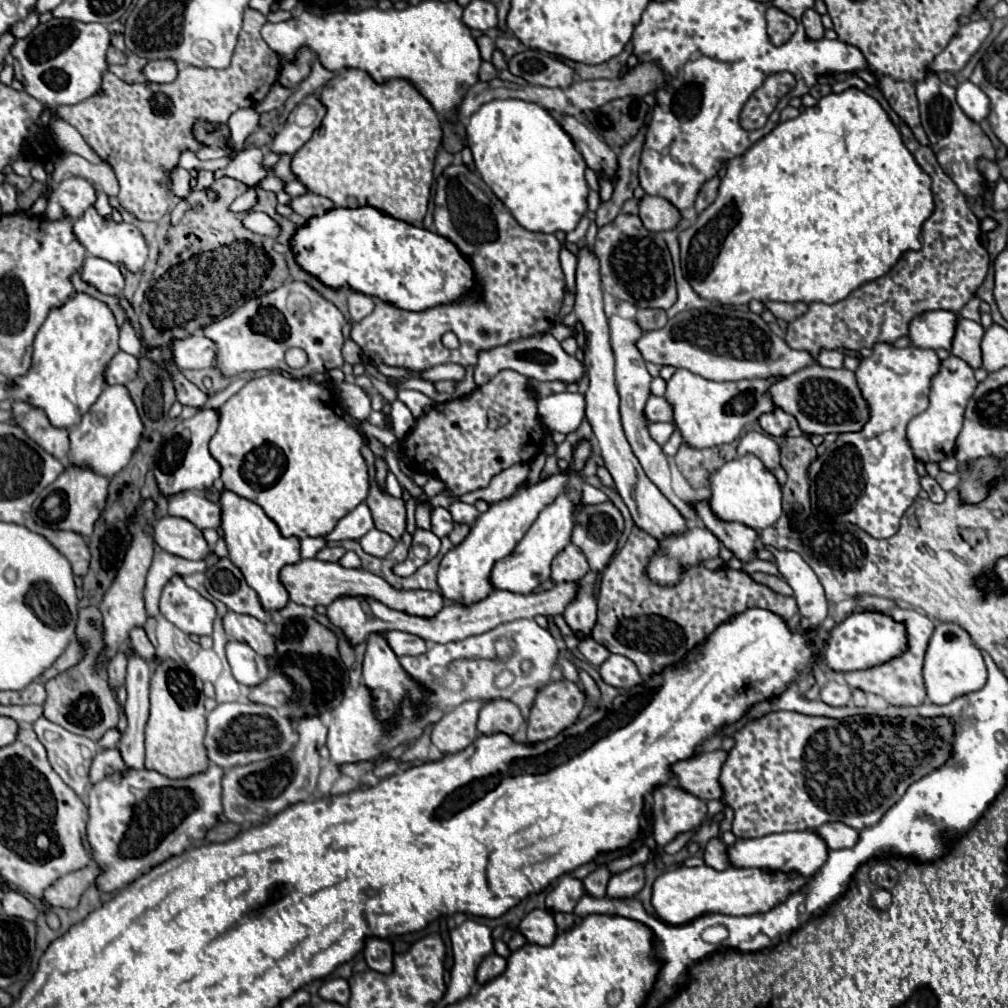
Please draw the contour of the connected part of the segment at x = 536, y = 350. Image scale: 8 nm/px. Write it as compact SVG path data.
M540 332L536 336L528 336L524 340L512 340L512 344L502 344L500 348L490 348L484 352L478 352L478 364L476 364L476 376L474 382L478 386L486 384L490 378L494 378L500 370L516 370L524 374L530 380L538 382L552 382L552 380L562 380L566 384L580 382L584 374L582 362L578 362L574 356L566 354L560 346L560 342L550 334L550 332Z

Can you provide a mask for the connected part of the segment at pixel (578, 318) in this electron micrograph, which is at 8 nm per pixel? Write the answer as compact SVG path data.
M584 246L576 254L576 258L578 258L576 302L574 302L574 310L564 318L564 324L572 326L572 324L580 322L584 326L584 334L586 334L584 366L586 366L586 372L590 376L590 386L586 390L586 418L592 424L592 430L594 430L594 436L598 440L598 448L600 448L600 454L604 458L604 464L614 478L616 490L620 492L622 500L628 506L634 524L638 528L642 528L644 532L648 532L650 536L654 536L656 540L662 540L664 536L682 534L686 530L686 520L672 504L668 504L668 500L664 500L662 492L648 480L648 476L644 476L644 470L640 468L640 464L638 464L636 456L632 454L630 444L622 432L620 412L618 412L620 398L618 398L618 390L616 390L616 382L614 382L614 354L610 348L608 318L602 310L602 284L600 284L598 260L596 260L594 252L588 250L588 246Z

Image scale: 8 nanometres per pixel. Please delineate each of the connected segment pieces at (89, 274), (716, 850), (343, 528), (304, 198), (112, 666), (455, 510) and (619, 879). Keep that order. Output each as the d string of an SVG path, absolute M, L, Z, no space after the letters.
M86 256L80 268L80 276L86 284L94 286L102 294L120 296L124 290L124 276L118 266L110 264L108 260Z
M714 838L704 848L704 862L716 870L726 870L730 866L726 858L726 846L720 842L720 838Z
M366 504L356 506L346 518L342 518L336 528L326 536L328 542L338 542L338 540L358 540L362 538L368 530L374 528L374 520L370 514L370 508Z
M316 194L296 196L296 198L292 198L292 200L288 202L288 206L290 206L296 214L300 214L300 216L304 216L304 218L320 216L320 214L324 214L324 212L328 212L328 210L334 208L332 200L328 200L328 198L324 198L324 196L316 196Z
M120 650L118 656L108 664L108 686L110 686L110 690L118 690L124 684L124 678L126 678L126 656Z
M452 502L450 508L448 508L448 512L452 514L454 522L468 524L468 526L472 526L476 522L476 516L480 516L480 512L474 506L464 504L464 502Z
M634 866L610 878L606 898L634 898L642 888L644 888L644 868Z

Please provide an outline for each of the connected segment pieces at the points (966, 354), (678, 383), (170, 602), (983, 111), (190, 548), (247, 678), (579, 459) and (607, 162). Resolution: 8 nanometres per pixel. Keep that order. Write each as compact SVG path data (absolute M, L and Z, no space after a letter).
M960 316L956 322L956 332L952 338L950 352L966 360L972 368L980 368L982 366L982 352L980 352L982 334L984 334L984 328L978 322L972 322Z
M676 370L674 376L668 380L664 398L668 400L668 404L672 404L674 410L672 422L680 430L682 440L690 448L710 448L710 446L734 442L746 424L758 420L760 414L774 410L774 404L770 396L766 396L766 390L776 380L780 378L714 382L714 380L704 380L702 376L696 376L688 370Z
M174 576L162 590L160 612L186 634L210 636L216 608L196 590L188 588L180 576Z
M970 80L958 84L956 88L956 100L962 108L962 112L974 120L976 124L980 124L984 118L988 118L990 112L990 98Z
M160 518L154 526L154 538L158 546L170 554L188 560L204 560L210 554L210 548L202 536L202 530L188 520L180 518Z
M230 640L226 644L226 658L232 668L232 676L244 686L256 686L268 678L266 660L244 642Z
M580 442L578 446L576 446L576 450L574 450L574 462L572 462L572 468L570 468L570 474L578 474L578 470L584 466L584 462L588 460L588 456L590 456L590 452L592 452L592 444L590 442Z
M556 114L556 120L560 120L560 124L564 124L564 130L572 136L572 140L576 140L576 146L584 156L586 164L600 176L608 176L614 182L614 172L618 166L616 152L574 116Z

